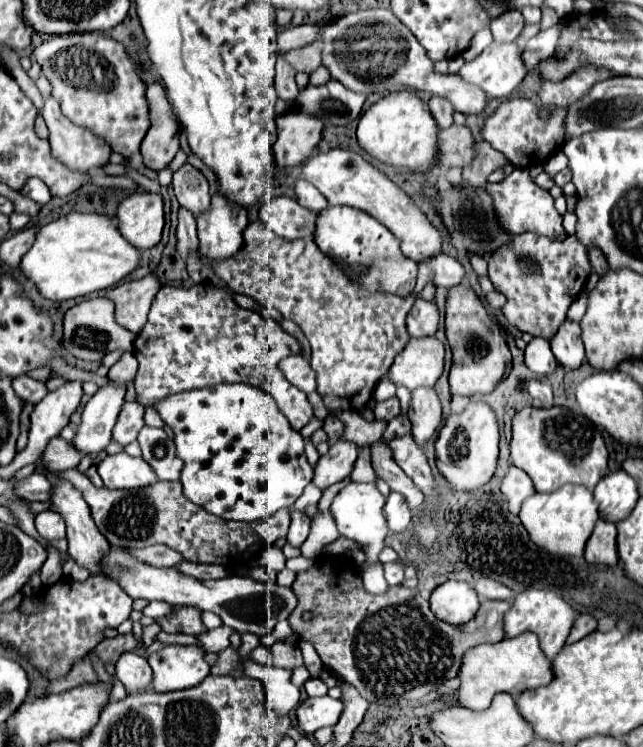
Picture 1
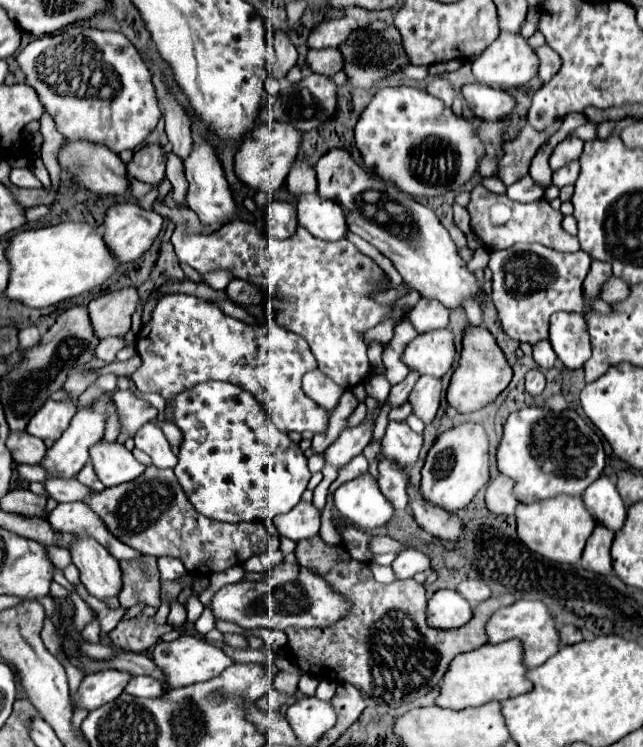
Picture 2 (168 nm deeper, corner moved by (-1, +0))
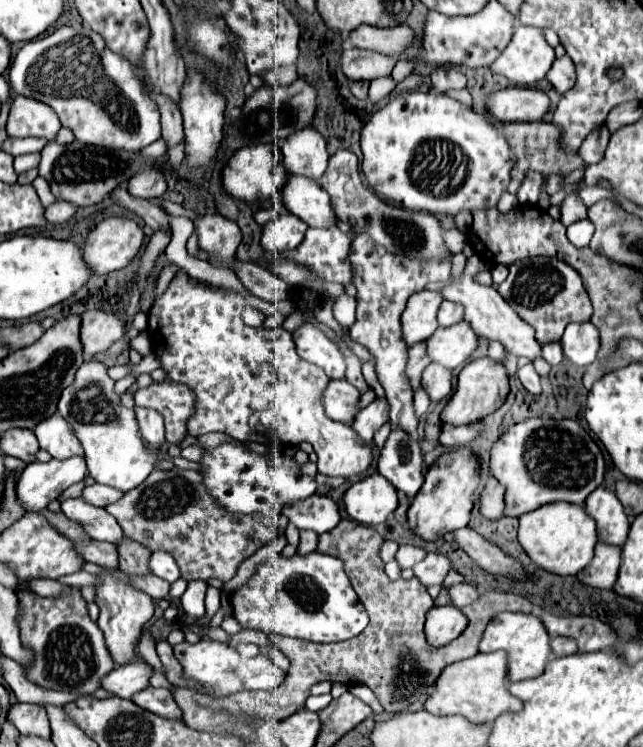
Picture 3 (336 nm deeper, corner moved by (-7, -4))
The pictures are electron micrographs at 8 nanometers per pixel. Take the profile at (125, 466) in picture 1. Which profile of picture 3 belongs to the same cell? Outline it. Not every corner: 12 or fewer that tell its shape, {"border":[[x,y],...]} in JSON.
{"border":[[88,361],[58,413],[90,477],[138,487],[156,457],[102,363]]}

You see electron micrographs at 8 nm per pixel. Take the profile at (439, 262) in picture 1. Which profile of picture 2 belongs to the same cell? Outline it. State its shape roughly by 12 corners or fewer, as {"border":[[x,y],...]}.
{"border":[[466,301],[464,311],[472,327],[482,327],[482,309]]}

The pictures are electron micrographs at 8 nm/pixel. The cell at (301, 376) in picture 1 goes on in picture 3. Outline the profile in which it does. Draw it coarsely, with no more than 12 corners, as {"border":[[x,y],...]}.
{"border":[[346,379],[330,381],[322,405],[330,419],[350,423],[360,391]]}

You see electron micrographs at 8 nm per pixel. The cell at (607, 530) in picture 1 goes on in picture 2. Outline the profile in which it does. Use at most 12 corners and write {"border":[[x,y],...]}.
{"border":[[596,525],[582,553],[582,567],[612,573],[614,533]]}

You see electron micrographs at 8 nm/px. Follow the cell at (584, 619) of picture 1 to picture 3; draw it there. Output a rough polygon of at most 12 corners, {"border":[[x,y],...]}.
{"border":[[562,635],[552,637],[556,657],[572,655],[578,651],[578,643]]}

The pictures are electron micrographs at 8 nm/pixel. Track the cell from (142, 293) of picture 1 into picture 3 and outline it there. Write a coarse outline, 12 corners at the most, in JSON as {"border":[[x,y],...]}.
{"border":[[86,311],[86,355],[108,349],[126,333],[118,313]]}

